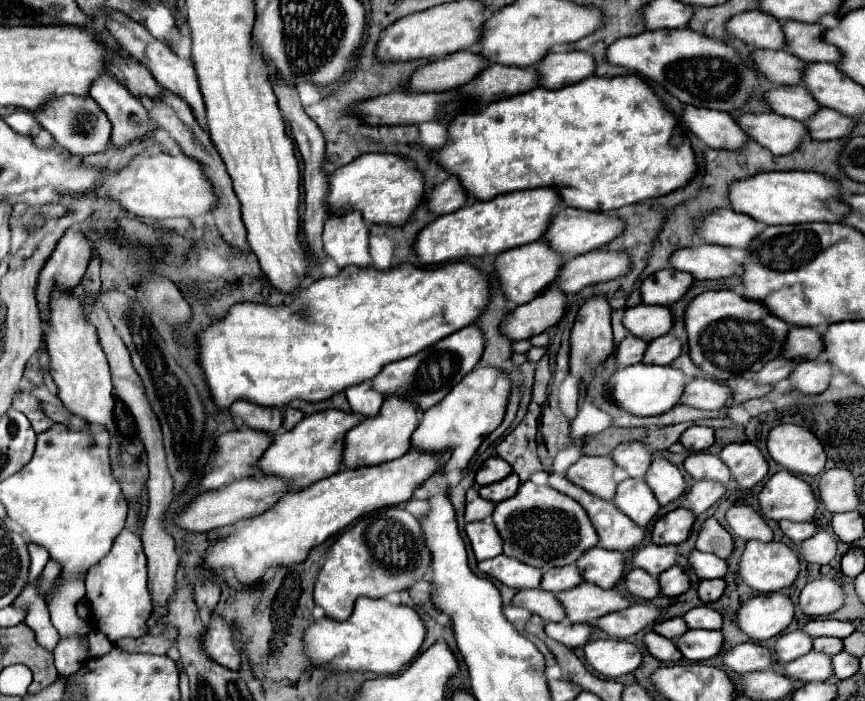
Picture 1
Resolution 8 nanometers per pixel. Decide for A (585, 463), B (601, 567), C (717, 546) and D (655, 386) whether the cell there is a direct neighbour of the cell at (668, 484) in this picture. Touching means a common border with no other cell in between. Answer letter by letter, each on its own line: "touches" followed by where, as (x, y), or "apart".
A: apart
B: apart
C: apart
D: apart

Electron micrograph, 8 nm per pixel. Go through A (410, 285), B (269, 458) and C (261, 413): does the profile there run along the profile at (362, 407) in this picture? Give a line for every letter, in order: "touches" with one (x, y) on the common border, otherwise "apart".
A: touches (356, 383)
B: touches (357, 412)
C: apart

